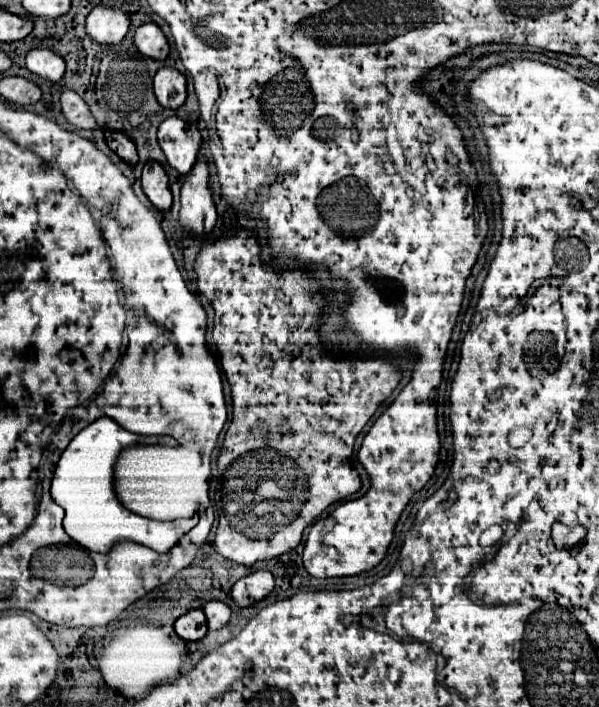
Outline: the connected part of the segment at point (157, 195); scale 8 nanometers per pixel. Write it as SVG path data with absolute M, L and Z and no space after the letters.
M148 162L142 170L142 190L148 200L160 210L168 212L172 206L172 194L168 188L168 176L164 168L156 162Z

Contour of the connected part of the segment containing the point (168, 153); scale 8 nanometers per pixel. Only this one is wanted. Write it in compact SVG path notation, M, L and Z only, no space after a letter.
M168 118L158 128L158 144L168 160L168 164L182 176L186 176L196 164L200 152L200 132L196 126L180 120Z

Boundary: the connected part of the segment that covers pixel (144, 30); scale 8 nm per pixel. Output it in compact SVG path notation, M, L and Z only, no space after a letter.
M152 22L136 28L134 46L138 48L138 52L142 52L142 56L150 56L152 60L158 60L158 62L164 62L170 52L162 30Z

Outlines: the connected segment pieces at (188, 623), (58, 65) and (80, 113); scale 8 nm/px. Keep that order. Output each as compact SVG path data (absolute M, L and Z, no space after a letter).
M190 610L176 620L176 634L184 640L200 640L208 632L206 616L202 610Z
M34 48L26 56L26 68L48 80L48 82L58 82L64 76L64 60L60 54L50 52L48 48Z
M64 90L62 96L60 96L60 104L62 104L62 114L64 118L76 126L76 128L82 128L82 130L92 130L96 126L90 110L88 110L88 104L72 90Z

